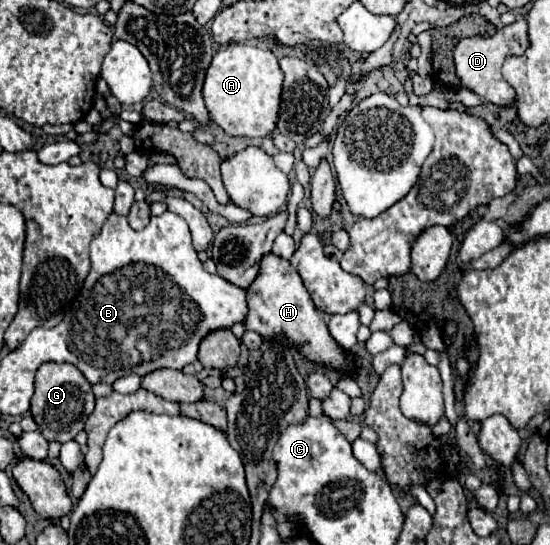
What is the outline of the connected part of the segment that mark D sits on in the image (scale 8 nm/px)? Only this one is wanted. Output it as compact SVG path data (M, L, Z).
M519 19L503 29L499 29L491 37L465 37L459 39L453 47L453 61L455 61L455 75L463 87L475 91L481 99L487 99L495 105L513 105L515 89L503 79L501 65L507 55L521 55L527 49L527 21Z

